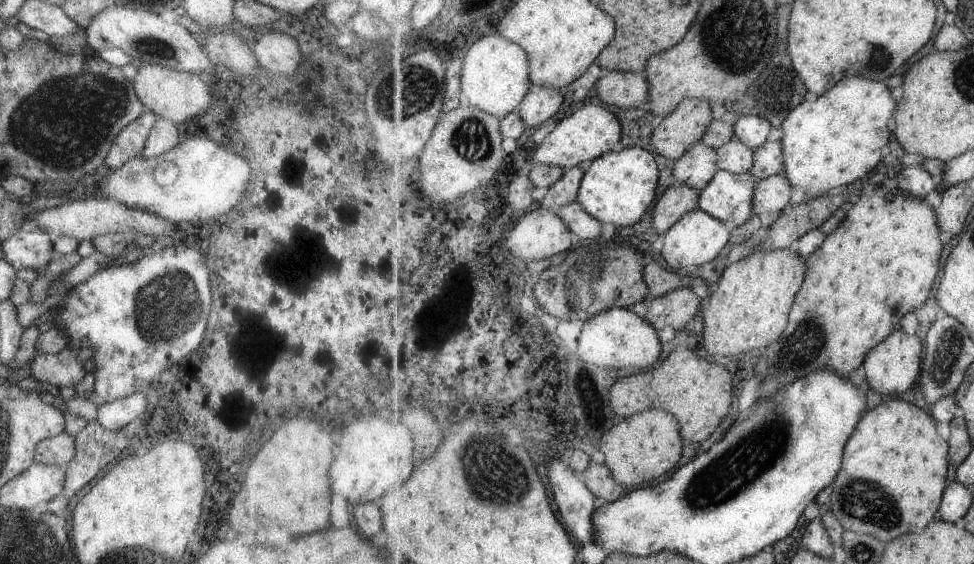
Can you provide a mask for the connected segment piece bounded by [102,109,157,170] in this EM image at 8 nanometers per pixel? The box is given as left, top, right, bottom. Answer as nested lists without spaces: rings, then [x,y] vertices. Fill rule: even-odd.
[[[145,109],[140,116],[117,132],[102,164],[113,170],[123,166],[129,158],[140,154],[155,120],[157,116]]]

